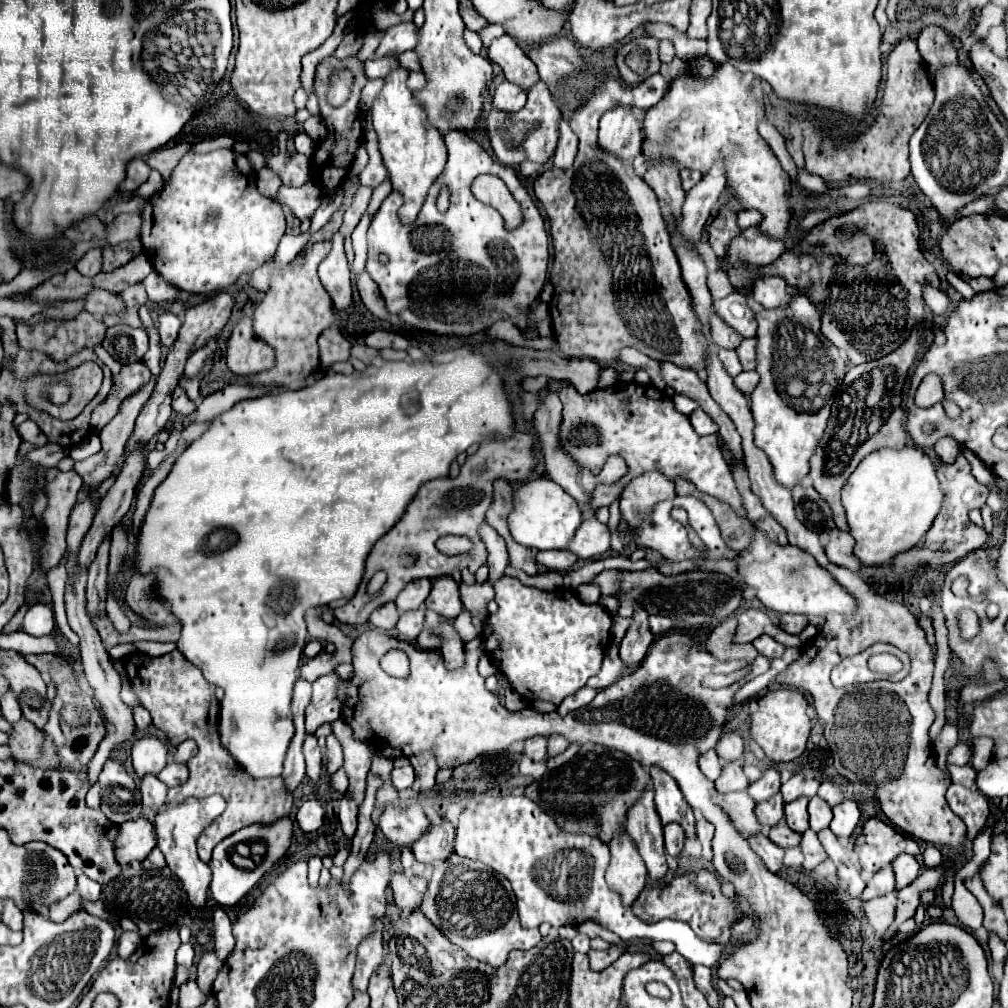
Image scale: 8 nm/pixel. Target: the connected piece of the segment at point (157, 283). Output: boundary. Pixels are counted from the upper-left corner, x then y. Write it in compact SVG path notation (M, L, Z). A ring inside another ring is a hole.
M150 274L144 280L144 286L150 296L150 302L166 302L166 300L172 302L178 298L178 290L174 286L170 286L168 282L164 282L158 274Z

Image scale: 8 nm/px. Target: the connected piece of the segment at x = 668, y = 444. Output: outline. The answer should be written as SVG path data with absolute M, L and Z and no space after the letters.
M570 382L560 390L560 400L564 404L562 424L560 424L560 446L564 452L580 466L588 468L594 476L600 474L608 456L618 454L628 464L628 474L620 480L620 484L598 484L592 492L592 510L602 506L610 506L620 500L624 486L628 480L658 470L670 480L684 478L692 482L700 492L706 492L722 502L728 502L740 518L746 516L742 506L742 496L736 490L732 480L730 466L722 456L722 448L718 436L698 436L690 426L690 420L676 412L672 398L656 390L652 384L636 384L636 382L620 382L616 386L598 388L588 394L580 394Z

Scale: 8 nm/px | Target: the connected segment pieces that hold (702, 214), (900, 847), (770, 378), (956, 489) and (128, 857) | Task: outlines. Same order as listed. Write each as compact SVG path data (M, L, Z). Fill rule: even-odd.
M716 162L716 166L708 172L706 178L702 178L688 194L682 208L680 218L680 230L684 230L684 238L696 246L702 238L702 230L710 218L712 206L718 202L720 194L724 192L726 176L722 162Z
M868 818L864 822L862 834L856 838L854 848L858 852L862 870L872 874L882 870L902 852L920 856L920 844L914 838L904 836L880 818Z
M796 294L788 306L758 312L756 322L756 372L760 374L760 382L750 394L750 410L756 424L754 442L760 450L766 452L770 464L774 466L776 480L782 486L794 486L810 470L810 456L814 454L816 444L820 442L826 422L830 418L834 390L846 374L846 354L838 350L832 342L828 342L826 336L820 332L820 310L806 294Z
M958 454L958 458L956 458L954 464L950 464L950 466L942 464L940 466L938 478L940 478L940 486L944 490L942 510L936 516L932 528L926 532L924 542L920 546L914 546L908 552L898 554L894 558L894 570L896 572L902 572L902 570L914 572L914 570L918 570L918 566L936 568L936 566L944 566L944 564L954 564L960 558L964 558L968 552L974 552L974 550L982 548L982 544L988 540L986 532L980 526L976 526L972 522L966 522L966 518L968 518L966 502L986 502L986 498L990 494L990 490L972 476L968 460L962 454Z
M146 818L128 820L118 826L120 834L116 834L116 860L120 866L126 866L134 860L142 862L146 854L156 846L154 826Z

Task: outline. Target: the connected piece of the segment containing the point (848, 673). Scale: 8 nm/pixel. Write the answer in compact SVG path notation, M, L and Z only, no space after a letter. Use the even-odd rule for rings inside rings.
M874 644L870 646L868 650L852 656L852 658L846 658L842 660L834 670L832 670L832 684L836 688L842 688L842 686L852 686L852 684L866 684L870 682L870 670L866 666L868 658L872 654L880 654L880 652L890 652L890 654L896 654L902 662L904 662L904 670L896 674L896 680L902 680L908 672L910 672L910 658L906 652L898 650L896 646L890 646L890 644Z

